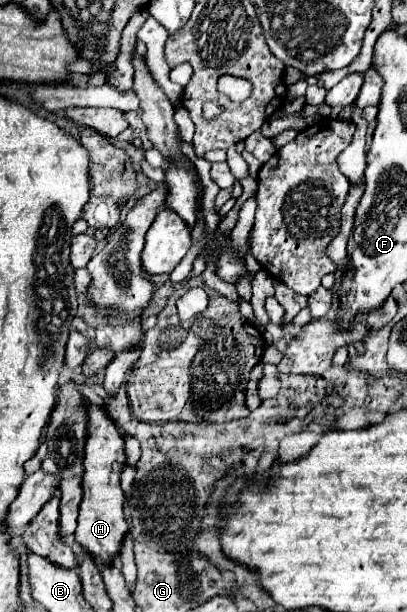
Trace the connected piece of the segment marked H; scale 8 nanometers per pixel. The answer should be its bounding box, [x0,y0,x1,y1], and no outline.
[75,404,129,564]

